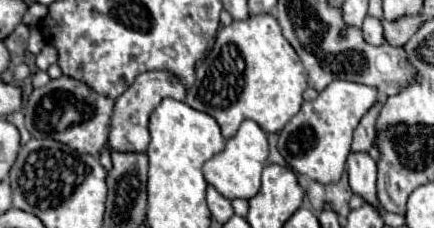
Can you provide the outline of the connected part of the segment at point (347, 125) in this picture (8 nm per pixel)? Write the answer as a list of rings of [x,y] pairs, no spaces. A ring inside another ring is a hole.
[[[335,80],[315,100],[303,102],[301,110],[279,132],[277,148],[285,162],[301,176],[309,176],[321,184],[335,184],[345,172],[347,154],[351,152],[353,130],[363,114],[377,102],[377,90],[371,86]]]

